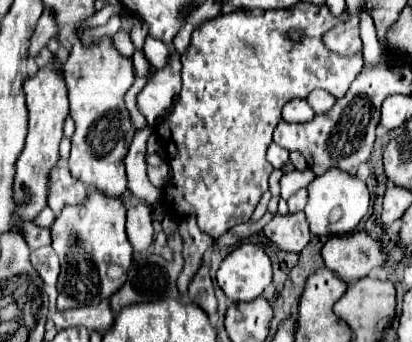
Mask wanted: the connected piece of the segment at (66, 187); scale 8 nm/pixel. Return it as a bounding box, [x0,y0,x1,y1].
[48,164,88,214]

